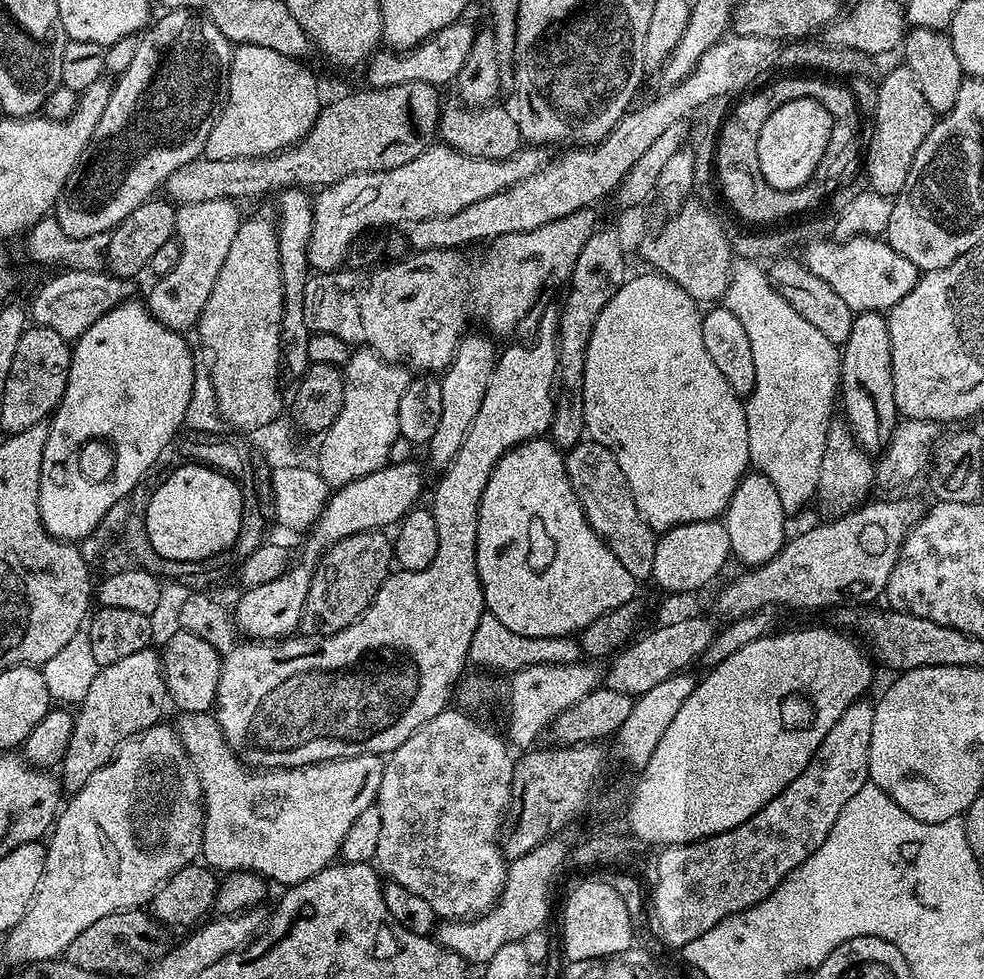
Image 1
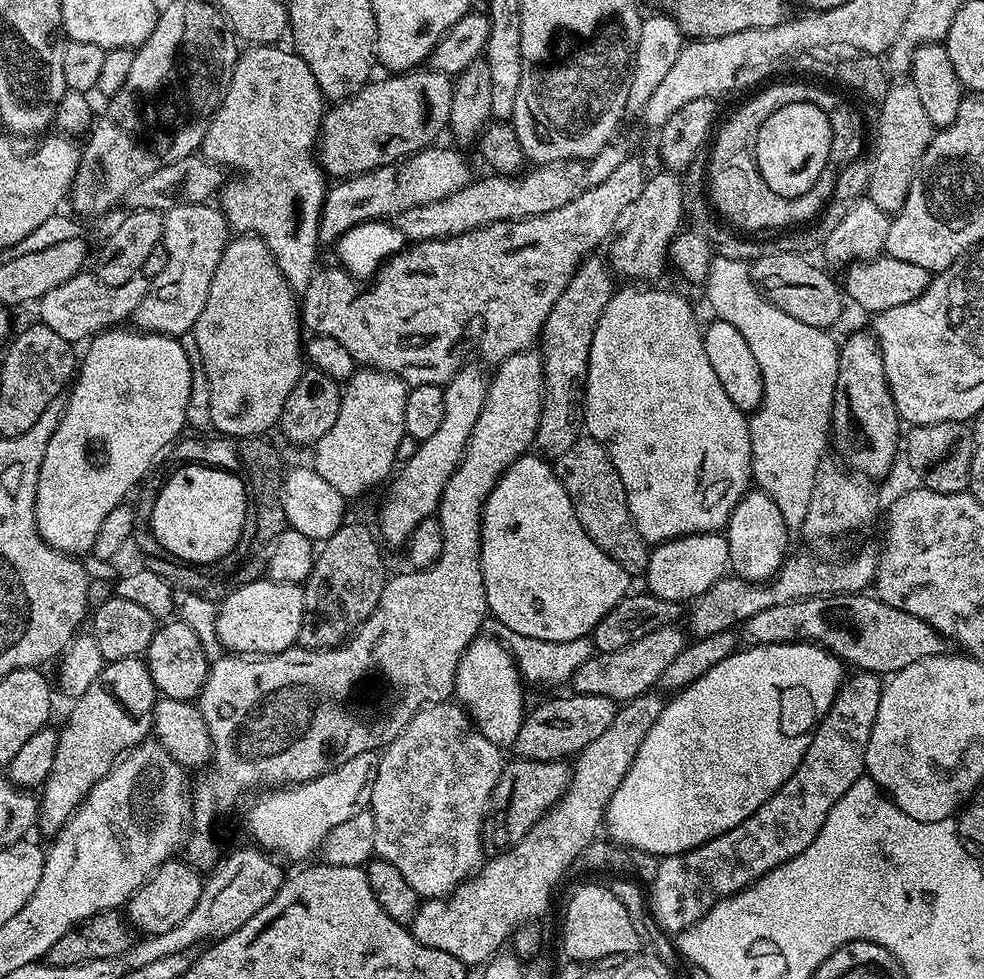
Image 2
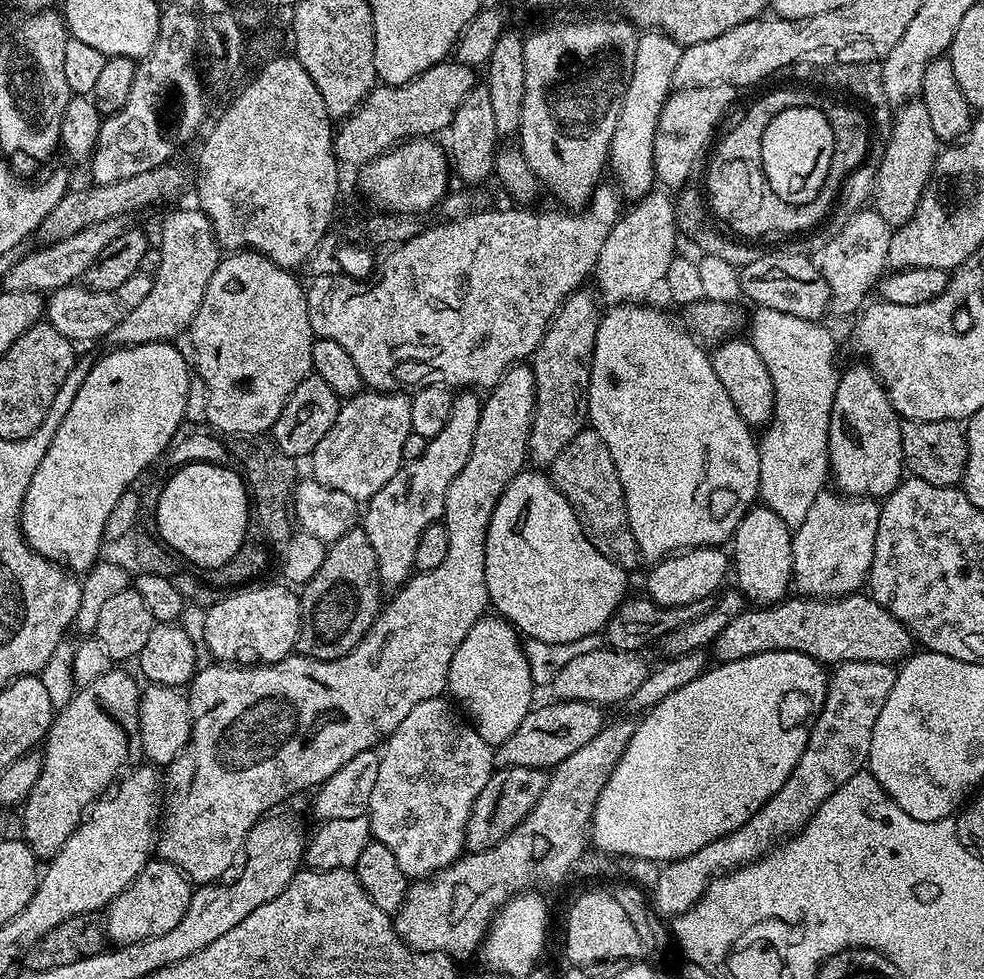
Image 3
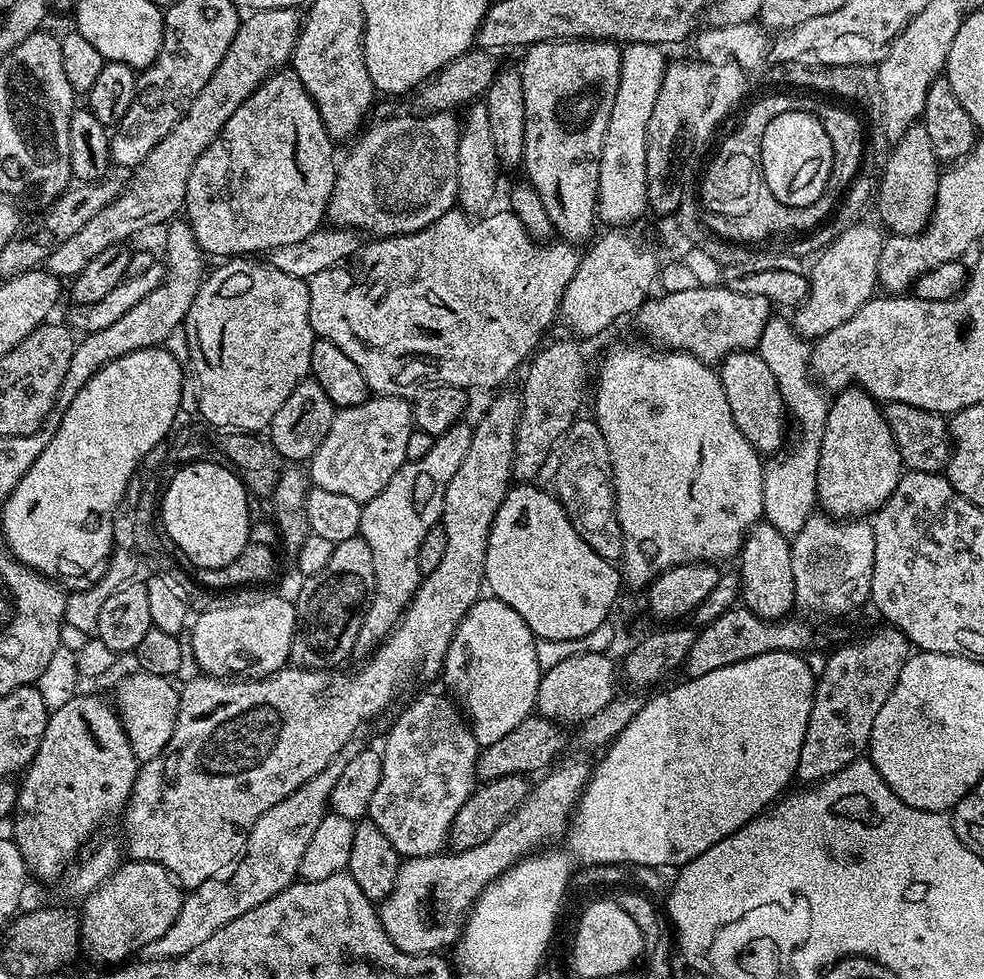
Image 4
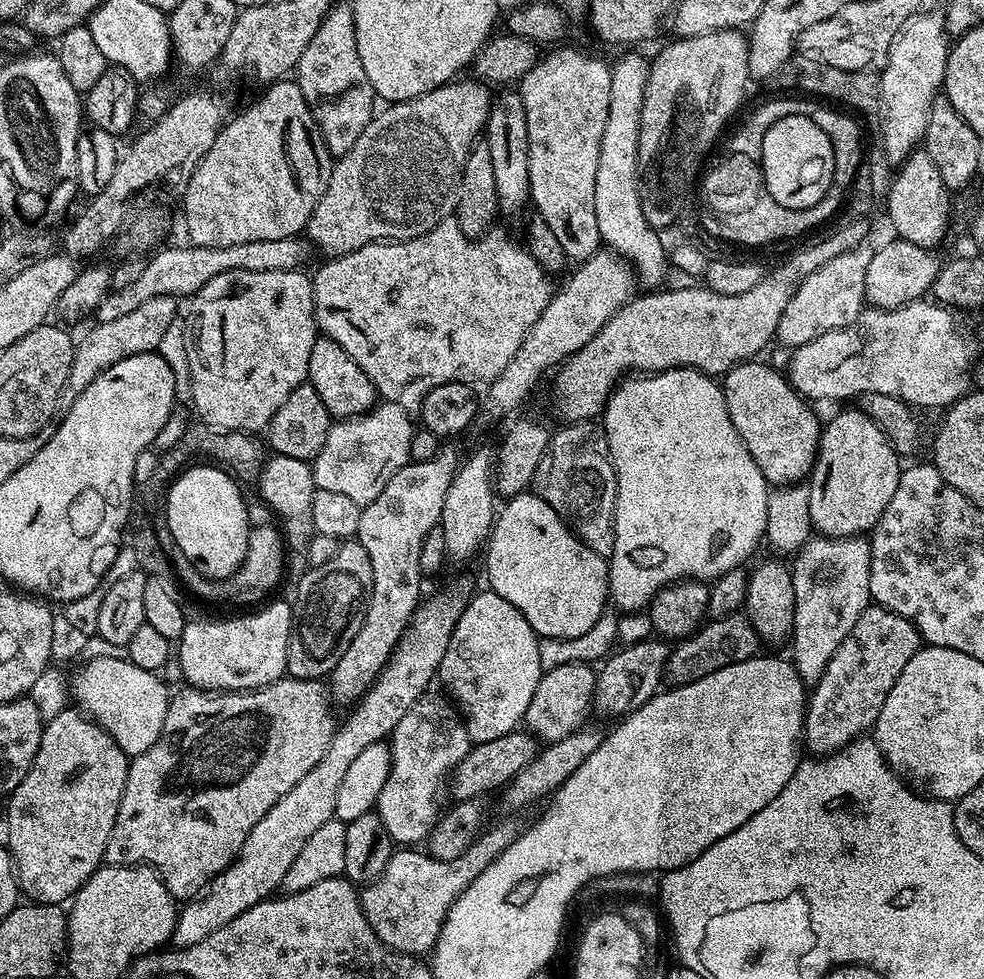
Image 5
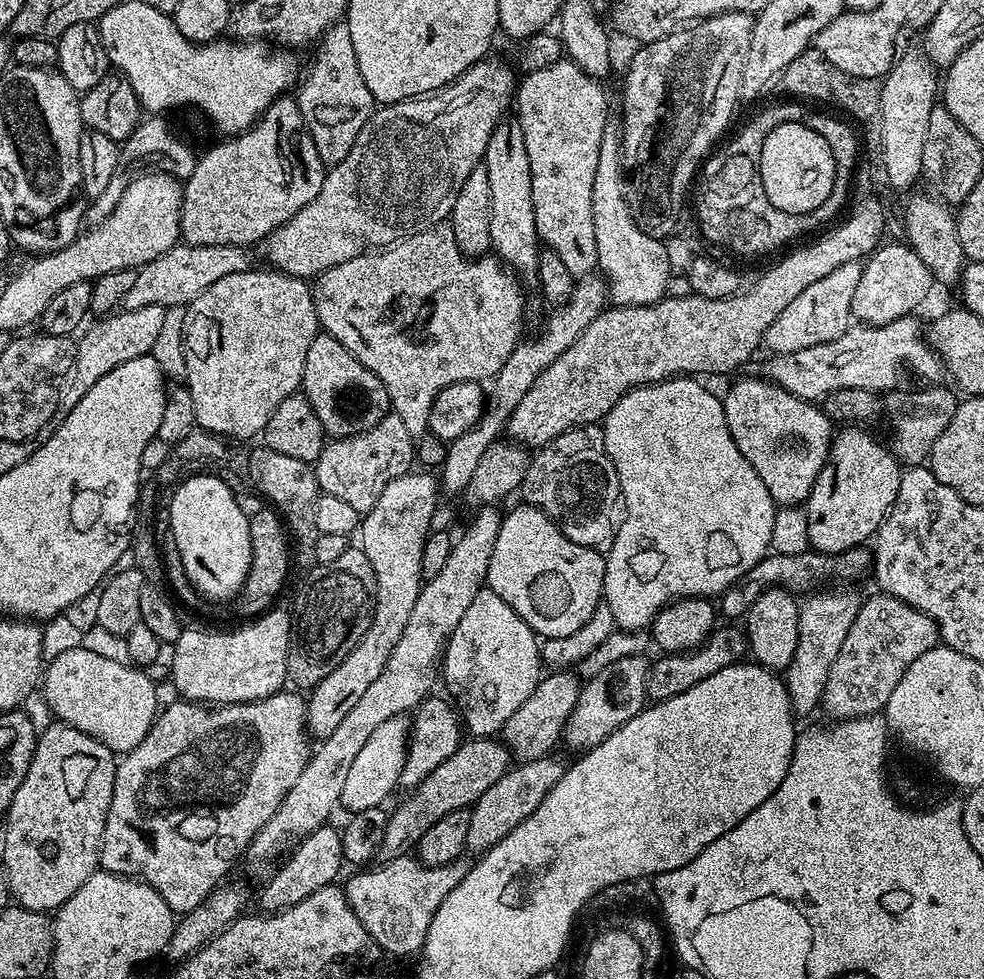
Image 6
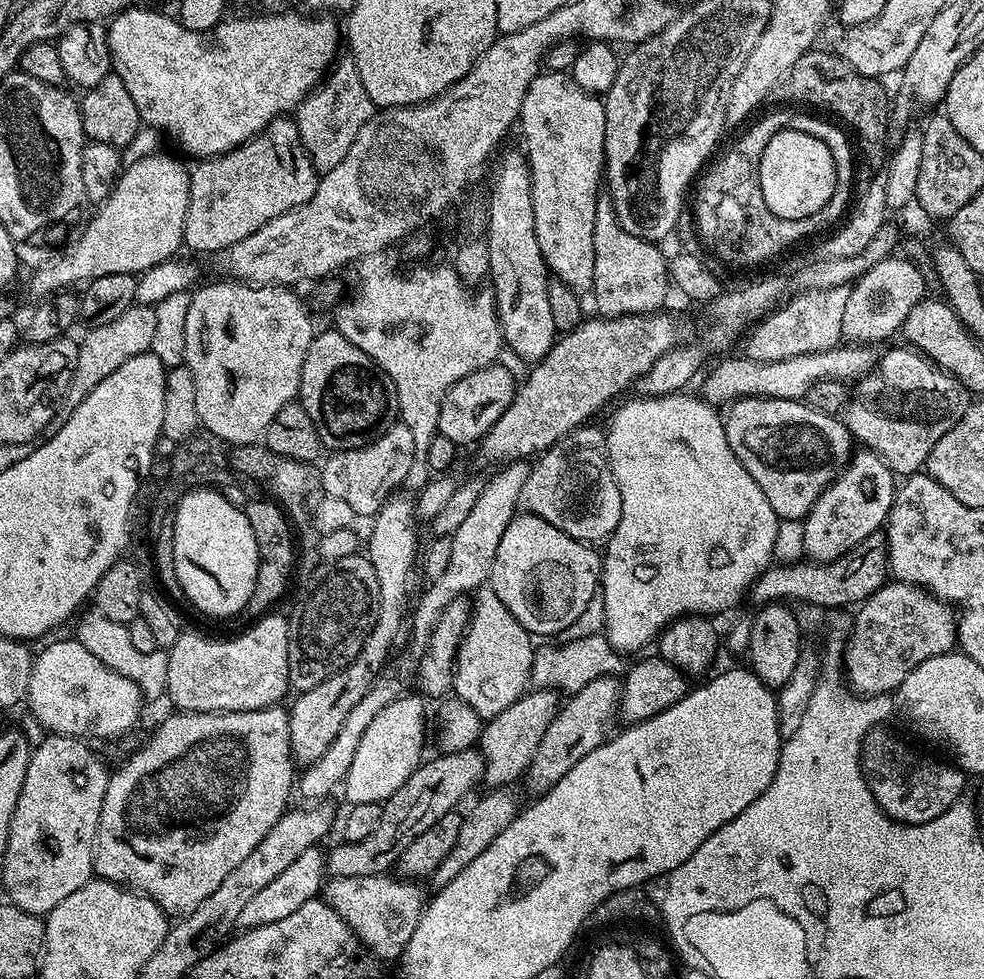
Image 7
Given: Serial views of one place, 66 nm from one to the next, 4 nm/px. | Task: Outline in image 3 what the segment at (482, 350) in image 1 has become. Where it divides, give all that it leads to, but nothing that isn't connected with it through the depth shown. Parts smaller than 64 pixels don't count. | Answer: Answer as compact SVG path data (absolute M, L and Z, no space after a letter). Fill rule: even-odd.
M460 390L452 397L453 406L450 414L443 417L440 433L429 439L426 454L401 464L398 474L366 501L362 512L362 527L370 546L374 546L374 558L378 562L380 583L385 589L403 588L404 583L413 575L414 553L418 538L426 526L437 523L444 515L446 494L450 482L466 466L470 450L474 450L474 433L478 430L481 397L472 390ZM460 392L460 393L459 393Z

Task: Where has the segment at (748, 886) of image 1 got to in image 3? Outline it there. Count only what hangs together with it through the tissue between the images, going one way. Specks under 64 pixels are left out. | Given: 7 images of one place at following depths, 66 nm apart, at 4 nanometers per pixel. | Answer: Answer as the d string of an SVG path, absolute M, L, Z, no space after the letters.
M843 660L835 665L828 677L824 703L808 728L808 741L802 750L802 758L798 758L798 766L794 766L782 790L769 798L762 810L758 810L758 814L751 816L738 830L710 842L710 846L702 846L702 850L690 854L685 860L665 863L658 874L656 887L650 892L655 911L667 918L688 912L704 896L705 889L713 880L731 874L745 864L752 864L773 847L774 840L780 842L795 836L818 806L838 790L838 786L867 765L874 722L878 722L878 714L882 714L882 706L886 706L896 674L893 665L883 662L863 664L858 660Z

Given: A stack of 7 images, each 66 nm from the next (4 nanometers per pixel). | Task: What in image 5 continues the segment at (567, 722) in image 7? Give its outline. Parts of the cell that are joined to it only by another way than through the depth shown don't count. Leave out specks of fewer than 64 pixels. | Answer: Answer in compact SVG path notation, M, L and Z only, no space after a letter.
M649 638L637 644L624 644L619 650L613 651L599 665L596 675L595 711L604 716L623 718L628 713L638 710L649 698L661 691L665 683L666 662L670 648L663 639Z

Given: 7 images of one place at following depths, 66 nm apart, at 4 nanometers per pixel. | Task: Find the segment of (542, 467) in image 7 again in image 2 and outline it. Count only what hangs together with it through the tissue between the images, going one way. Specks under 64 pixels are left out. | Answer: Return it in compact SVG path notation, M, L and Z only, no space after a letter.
M582 436L566 454L555 459L554 467L564 489L570 494L582 528L608 557L614 558L631 576L643 575L650 551L638 534L636 523L629 514L625 487L610 462L608 451L589 436Z

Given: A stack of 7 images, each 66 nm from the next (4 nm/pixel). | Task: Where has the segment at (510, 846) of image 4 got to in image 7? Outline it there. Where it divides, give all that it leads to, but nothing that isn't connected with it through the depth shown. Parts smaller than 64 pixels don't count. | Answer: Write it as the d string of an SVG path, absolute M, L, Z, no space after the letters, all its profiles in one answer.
M396 874L379 876L337 876L322 889L322 898L352 927L354 933L381 962L395 961L406 950L406 942L414 938L424 913L426 895L419 883Z

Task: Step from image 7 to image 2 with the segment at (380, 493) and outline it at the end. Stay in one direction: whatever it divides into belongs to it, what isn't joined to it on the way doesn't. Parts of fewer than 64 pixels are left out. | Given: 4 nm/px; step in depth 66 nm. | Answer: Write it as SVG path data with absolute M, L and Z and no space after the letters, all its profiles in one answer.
M361 367L343 385L338 422L334 422L334 426L330 426L329 432L314 446L315 470L322 474L322 478L326 478L326 482L330 482L330 486L334 486L334 490L338 490L338 494L345 498L360 496L393 475L397 467L398 442L402 442L406 434L406 398L409 391L410 385L405 380L392 376L389 372L379 372L377 368Z

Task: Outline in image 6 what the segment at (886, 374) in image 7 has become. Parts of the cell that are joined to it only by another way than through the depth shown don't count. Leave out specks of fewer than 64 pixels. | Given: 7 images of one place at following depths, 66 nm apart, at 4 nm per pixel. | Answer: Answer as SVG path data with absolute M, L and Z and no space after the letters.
M920 387L924 388L916 388L913 392L889 391L882 400L886 416L888 412L888 428L892 431L890 451L904 466L920 466L931 457L932 443L940 437L942 430L946 430L946 426L950 426L950 418L954 418L956 413L958 396L951 387Z

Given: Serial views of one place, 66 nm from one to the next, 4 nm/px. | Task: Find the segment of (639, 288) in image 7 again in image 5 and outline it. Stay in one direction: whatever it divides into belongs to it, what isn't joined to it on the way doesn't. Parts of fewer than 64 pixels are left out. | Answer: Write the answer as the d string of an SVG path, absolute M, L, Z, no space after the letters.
M628 50L611 65L610 78L610 114L606 114L606 130L602 130L602 150L598 154L598 175L594 178L594 214L598 217L598 234L601 241L617 256L632 266L635 279L645 289L656 290L665 283L665 276L670 267L670 256L664 252L664 244L660 241L661 233L646 222L646 214L642 214L640 201L640 177L638 176L638 130L642 114L642 98L648 81L649 61L639 56L639 51Z

